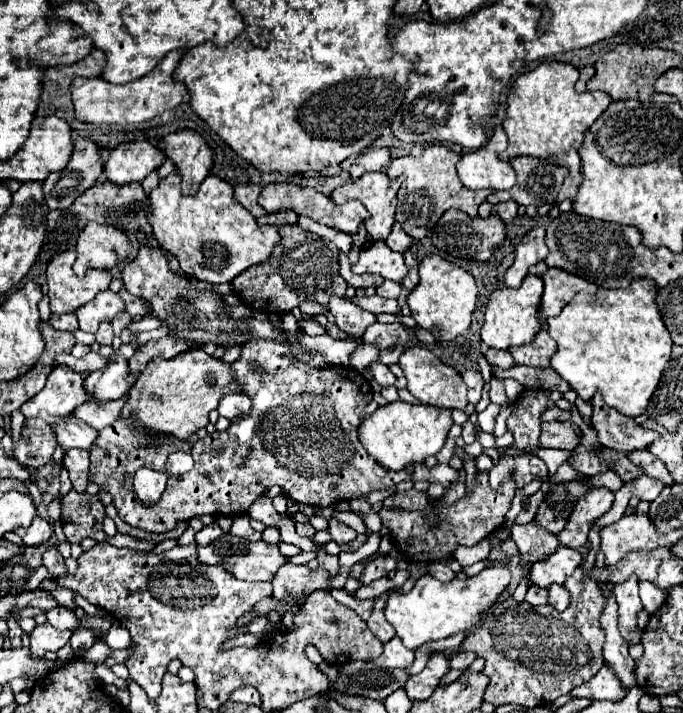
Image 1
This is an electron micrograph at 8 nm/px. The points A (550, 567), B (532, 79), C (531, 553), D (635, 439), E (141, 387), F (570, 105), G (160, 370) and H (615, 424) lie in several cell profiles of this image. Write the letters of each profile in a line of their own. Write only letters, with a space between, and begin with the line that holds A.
A
B F
C
D H
E G

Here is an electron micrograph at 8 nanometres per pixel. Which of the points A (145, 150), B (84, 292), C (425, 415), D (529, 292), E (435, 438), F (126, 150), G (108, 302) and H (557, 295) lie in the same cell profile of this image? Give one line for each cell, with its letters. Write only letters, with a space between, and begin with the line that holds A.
A F
B
C E
D
G
H

